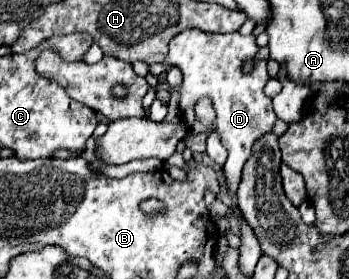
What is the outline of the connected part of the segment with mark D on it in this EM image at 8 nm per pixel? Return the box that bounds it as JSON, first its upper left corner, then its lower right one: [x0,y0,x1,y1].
[166,29,276,207]

